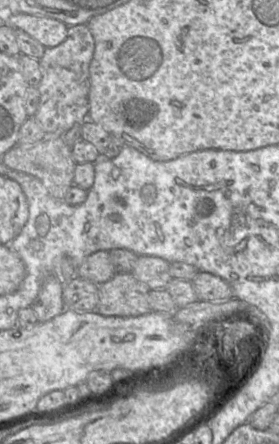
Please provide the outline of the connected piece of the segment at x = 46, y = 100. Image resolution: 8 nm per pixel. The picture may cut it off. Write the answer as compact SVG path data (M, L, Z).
M86 24L69 26L66 39L58 46L46 48L39 60L41 81L37 87L40 102L35 119L47 136L63 135L75 124L88 120L90 75L95 41Z

